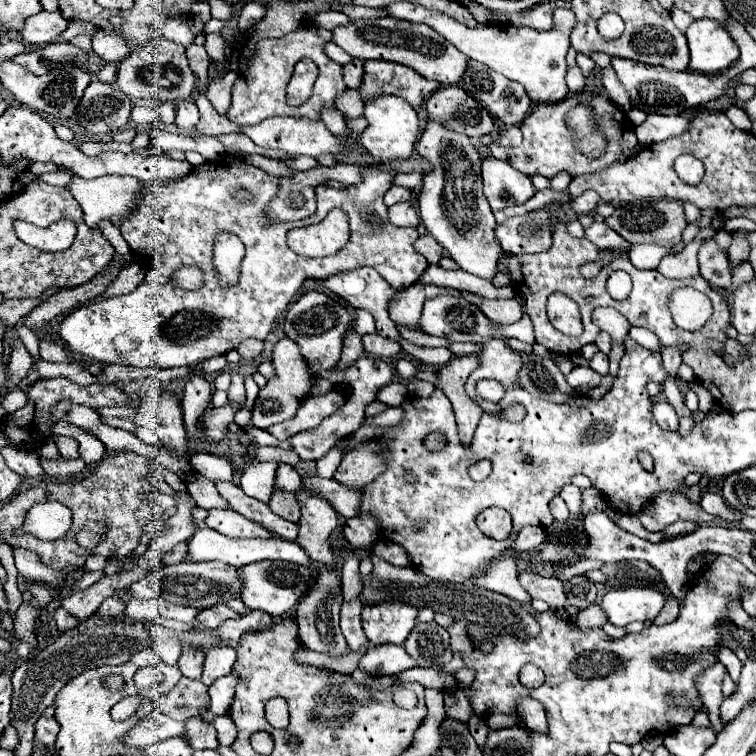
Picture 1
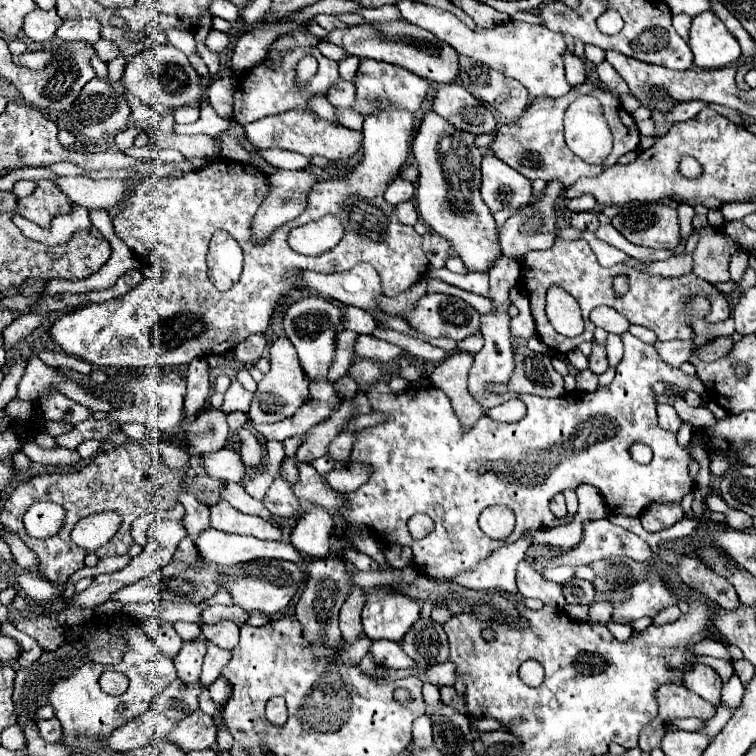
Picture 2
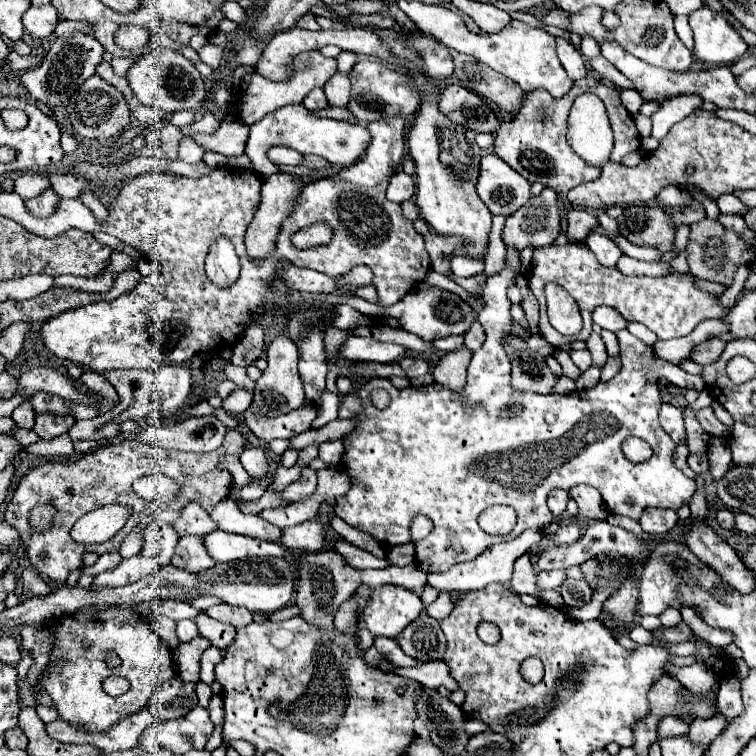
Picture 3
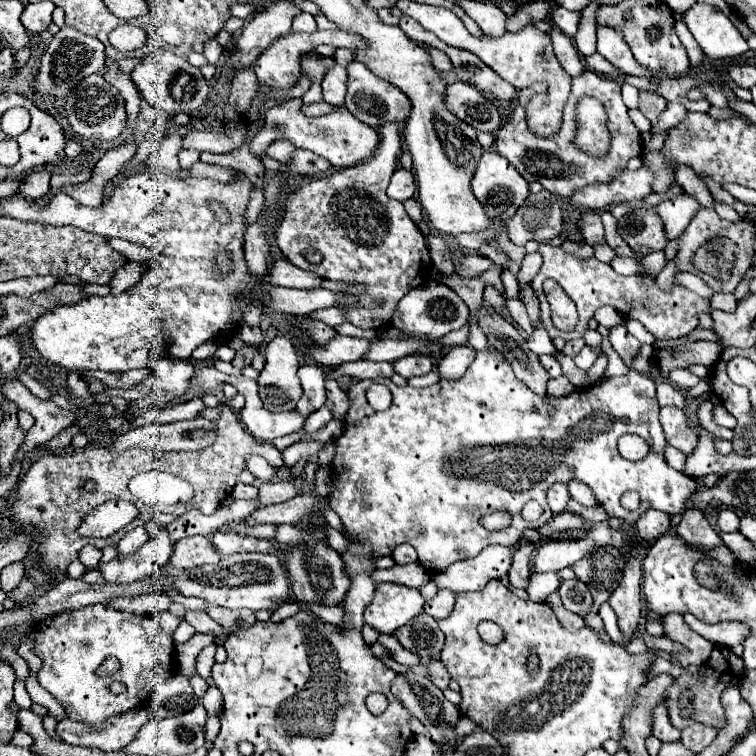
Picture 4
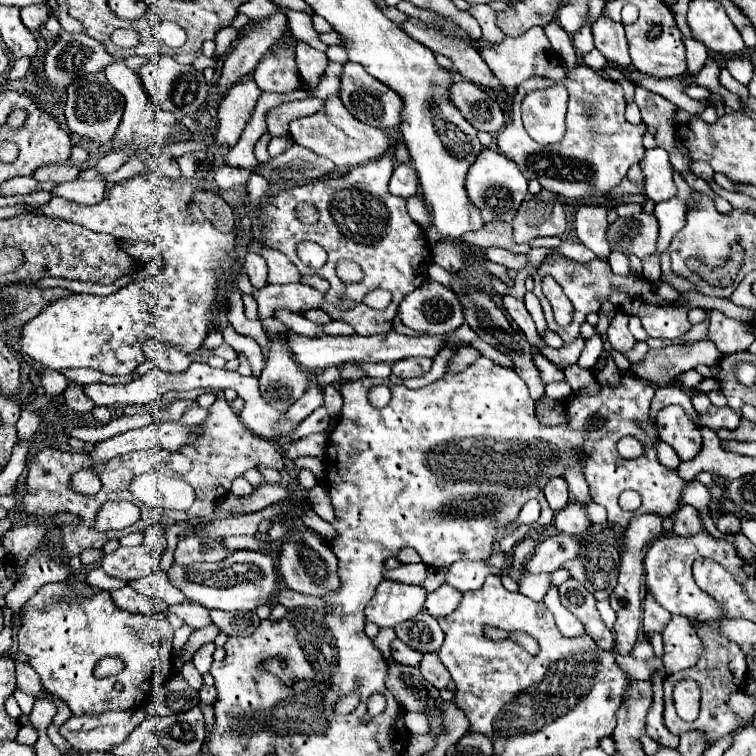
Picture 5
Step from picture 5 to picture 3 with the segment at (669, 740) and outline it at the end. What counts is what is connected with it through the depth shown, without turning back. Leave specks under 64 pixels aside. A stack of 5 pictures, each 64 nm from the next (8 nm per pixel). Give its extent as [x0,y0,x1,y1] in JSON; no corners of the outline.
[658,716,688,738]

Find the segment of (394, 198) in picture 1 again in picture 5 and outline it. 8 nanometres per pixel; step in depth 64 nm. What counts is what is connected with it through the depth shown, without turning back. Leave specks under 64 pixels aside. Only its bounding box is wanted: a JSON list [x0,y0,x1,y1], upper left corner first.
[390,164,418,198]

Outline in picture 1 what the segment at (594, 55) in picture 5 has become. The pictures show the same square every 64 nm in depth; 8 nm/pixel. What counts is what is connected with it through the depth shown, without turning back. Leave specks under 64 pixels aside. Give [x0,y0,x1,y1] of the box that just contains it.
[600,68,630,112]

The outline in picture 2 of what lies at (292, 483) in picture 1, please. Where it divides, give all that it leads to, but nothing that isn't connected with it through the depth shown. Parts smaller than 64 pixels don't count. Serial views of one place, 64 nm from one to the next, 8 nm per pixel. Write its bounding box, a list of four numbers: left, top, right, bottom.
[282,456,298,482]

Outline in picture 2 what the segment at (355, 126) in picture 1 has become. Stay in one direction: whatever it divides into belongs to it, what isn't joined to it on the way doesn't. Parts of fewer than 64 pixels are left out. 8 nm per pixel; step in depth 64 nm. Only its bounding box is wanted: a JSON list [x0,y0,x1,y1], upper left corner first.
[334,108,364,130]

